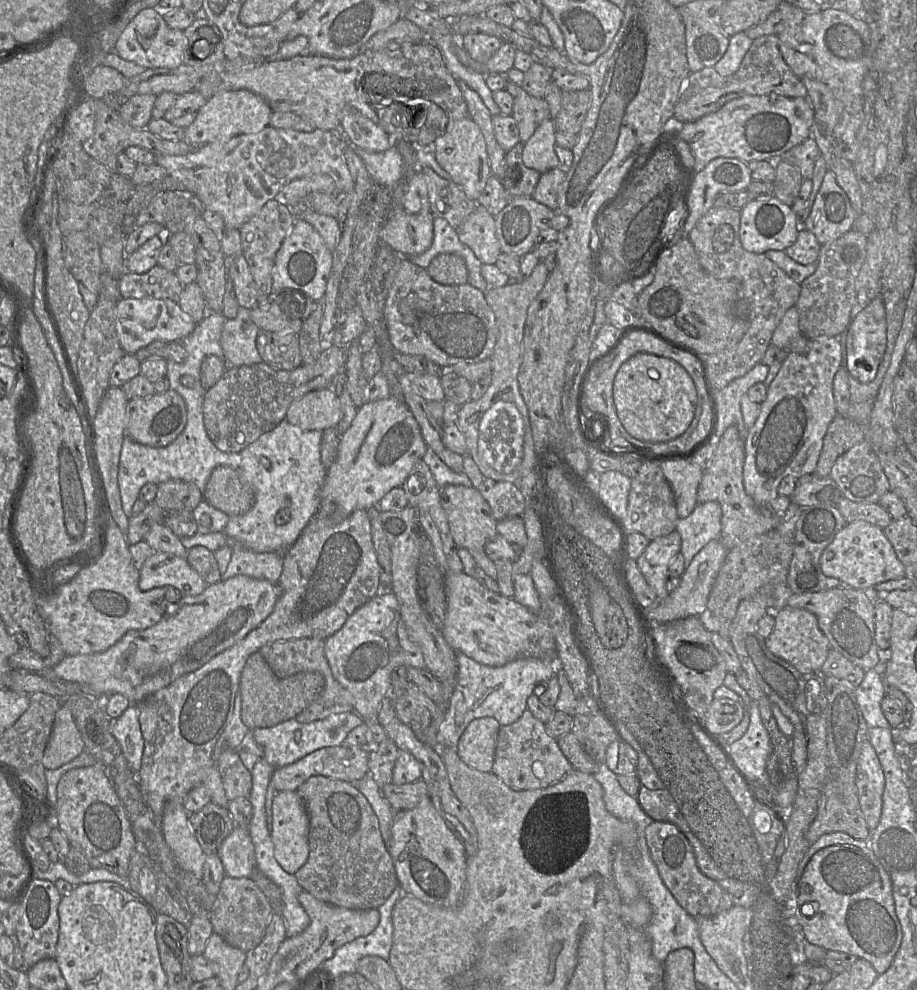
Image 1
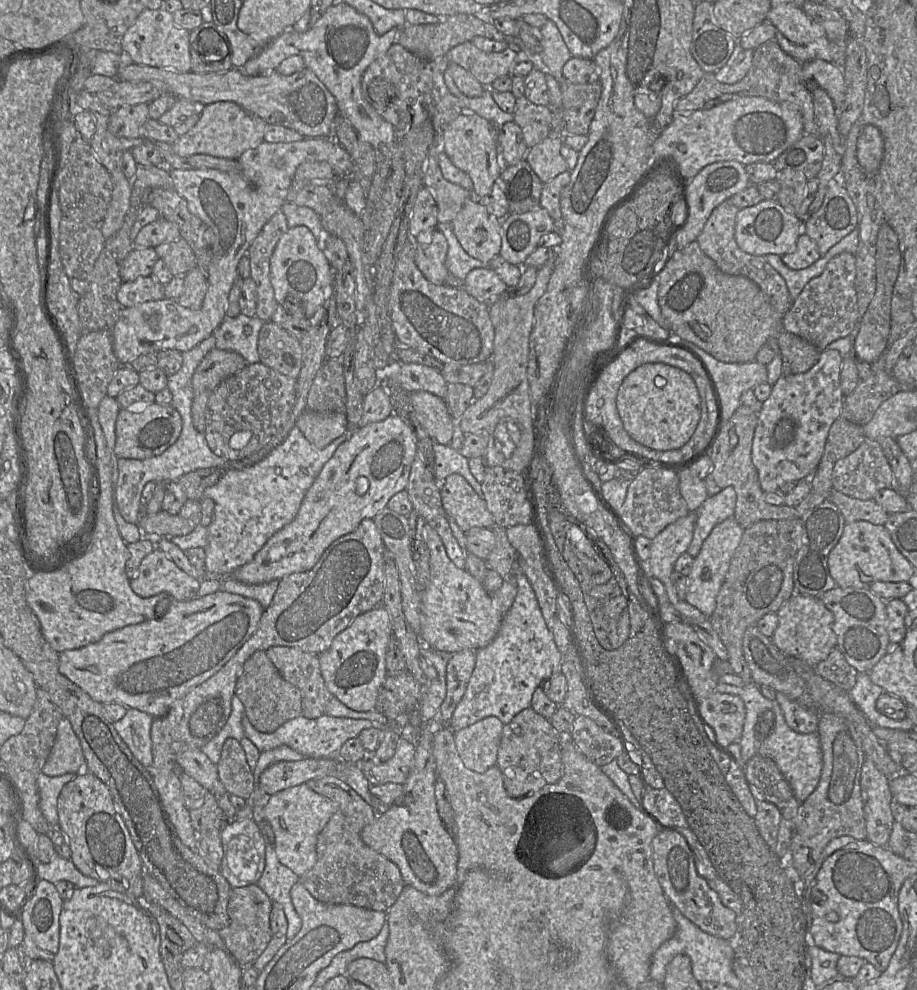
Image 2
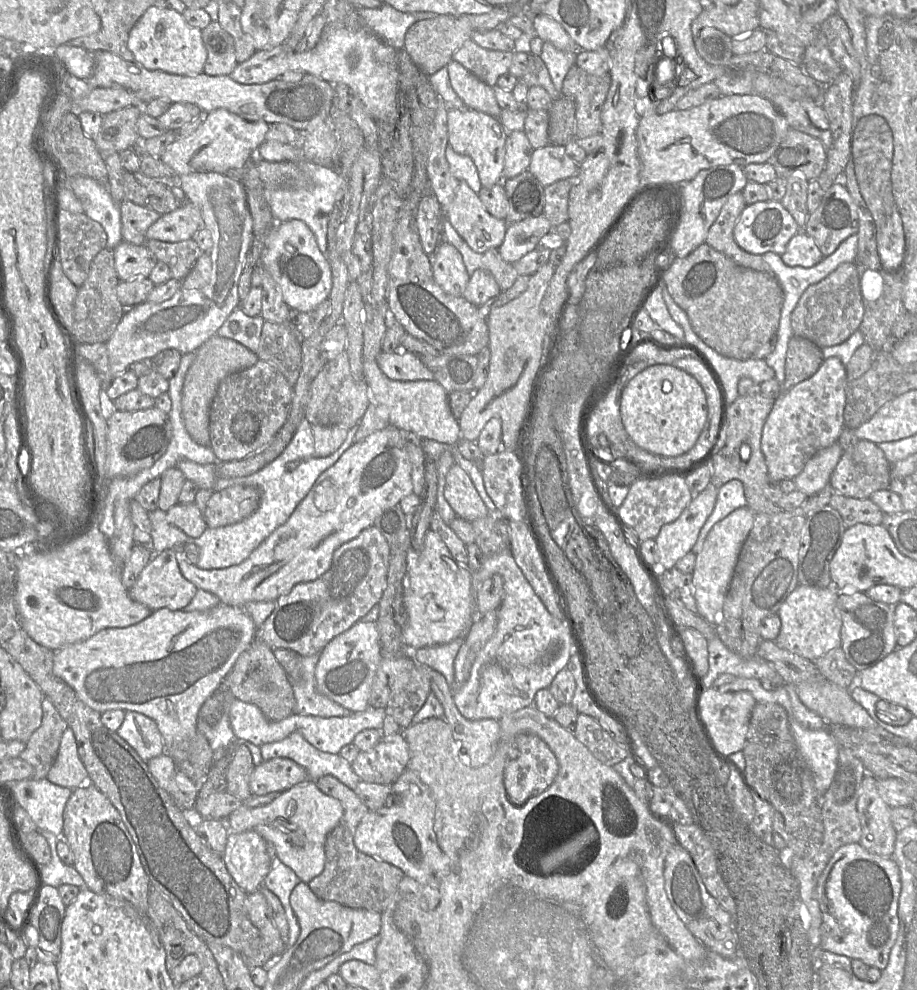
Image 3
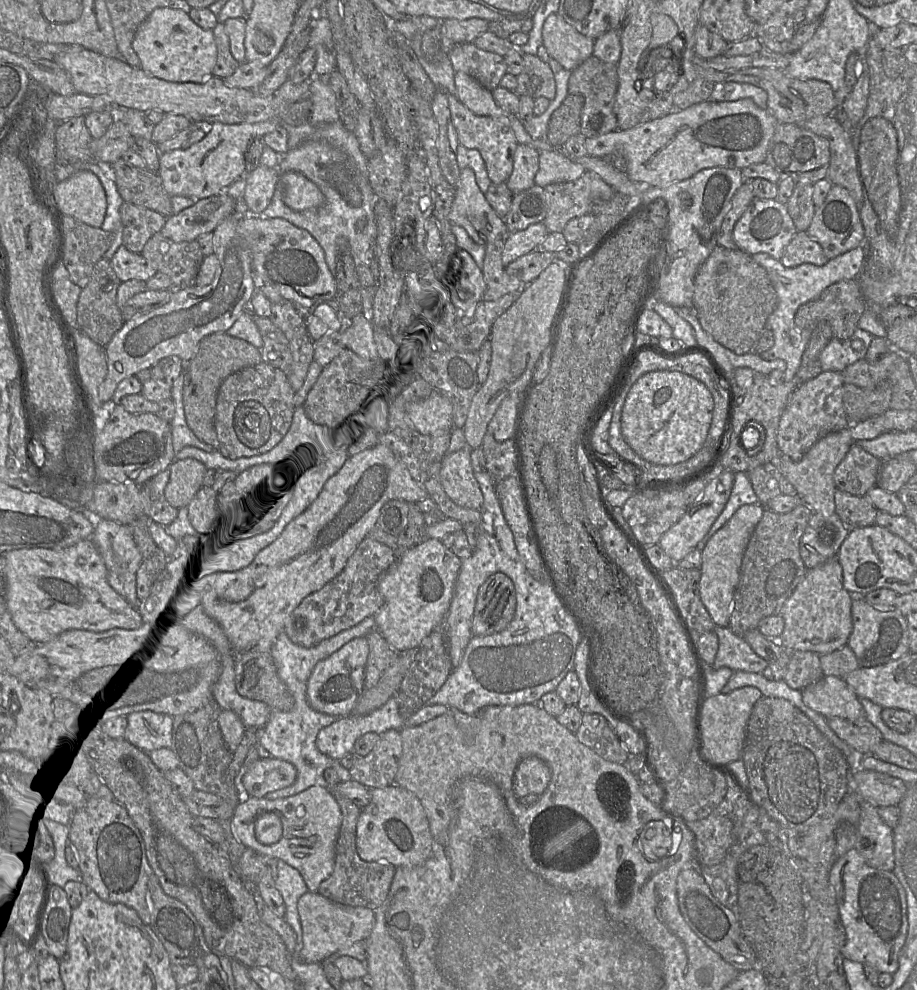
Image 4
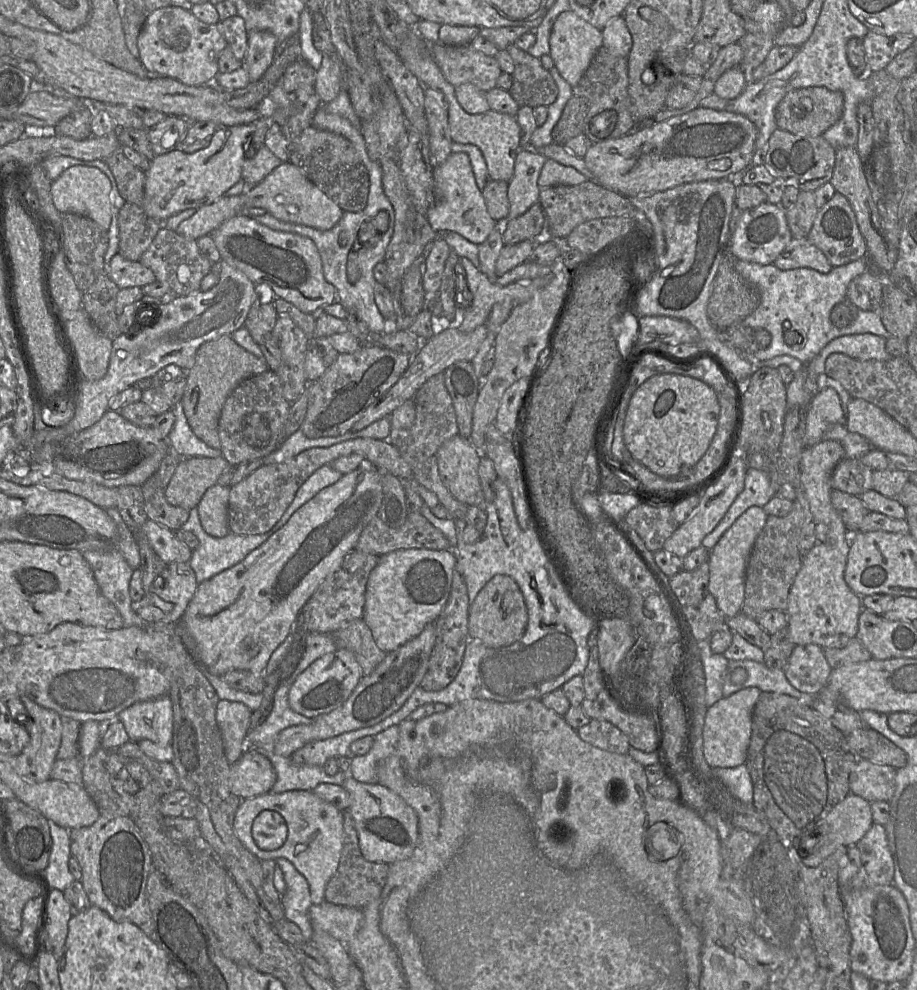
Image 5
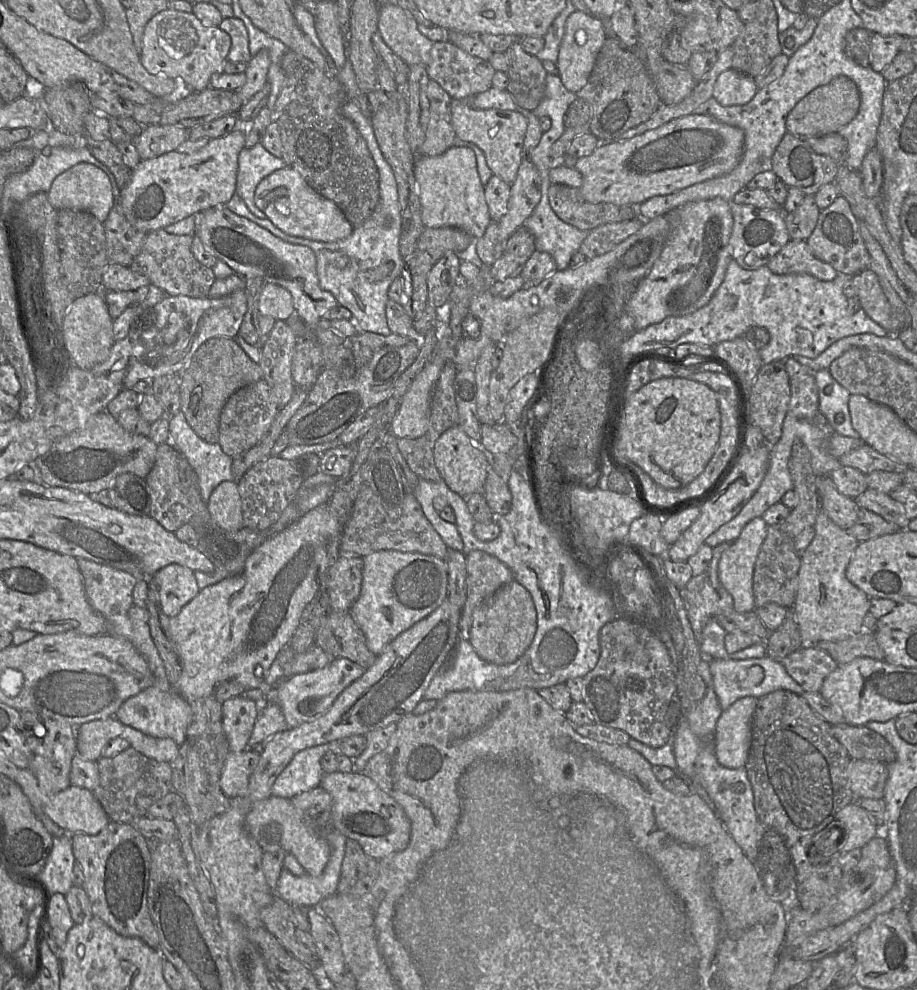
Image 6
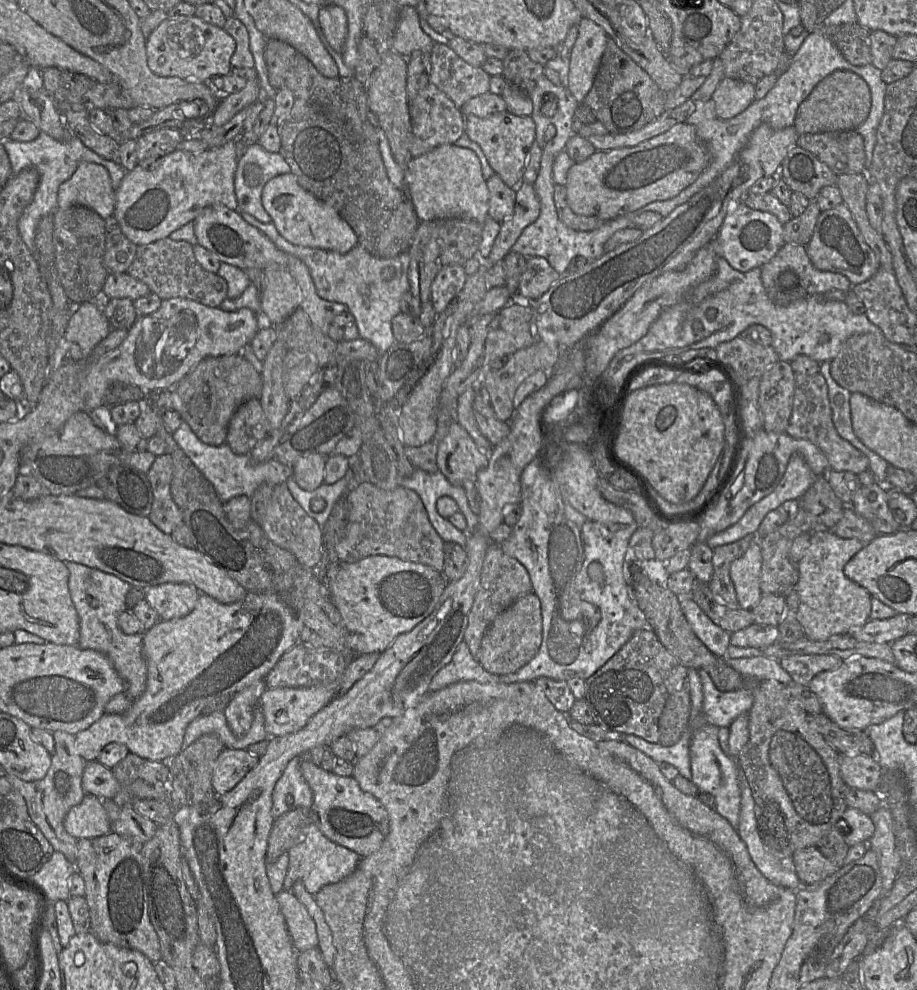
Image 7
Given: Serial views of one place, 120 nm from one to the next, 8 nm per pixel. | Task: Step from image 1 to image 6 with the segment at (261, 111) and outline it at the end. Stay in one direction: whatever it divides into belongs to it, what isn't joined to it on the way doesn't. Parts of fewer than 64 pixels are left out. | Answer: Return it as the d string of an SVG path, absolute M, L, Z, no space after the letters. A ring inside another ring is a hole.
M240 126L226 136L210 139L206 146L195 152L181 153L175 150L152 159L141 160L133 170L128 185L121 190L116 203L121 207L127 220L144 232L164 229L190 215L225 206L236 193L238 156L245 147L245 133L246 129Z

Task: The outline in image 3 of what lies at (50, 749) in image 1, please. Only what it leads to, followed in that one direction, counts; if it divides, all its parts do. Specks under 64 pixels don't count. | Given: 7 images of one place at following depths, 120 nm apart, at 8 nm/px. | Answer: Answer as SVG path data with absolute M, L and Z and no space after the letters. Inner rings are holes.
M70 727L63 732L56 759L46 778L51 783L70 789L91 782L79 757L76 738Z

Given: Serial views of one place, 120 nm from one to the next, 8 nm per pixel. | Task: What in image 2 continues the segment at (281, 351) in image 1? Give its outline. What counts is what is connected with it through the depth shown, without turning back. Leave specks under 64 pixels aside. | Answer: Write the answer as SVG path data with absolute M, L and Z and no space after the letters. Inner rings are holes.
M272 320L263 323L258 335L258 354L264 365L297 379L302 367L300 339Z

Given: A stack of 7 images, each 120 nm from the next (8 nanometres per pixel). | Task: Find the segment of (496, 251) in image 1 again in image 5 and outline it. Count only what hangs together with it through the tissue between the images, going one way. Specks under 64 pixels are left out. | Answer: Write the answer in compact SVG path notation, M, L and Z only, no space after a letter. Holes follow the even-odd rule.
M451 153L443 163L434 167L433 204L426 217L435 232L456 232L477 245L482 244L498 226L488 212L482 190L477 186L470 158L466 153Z

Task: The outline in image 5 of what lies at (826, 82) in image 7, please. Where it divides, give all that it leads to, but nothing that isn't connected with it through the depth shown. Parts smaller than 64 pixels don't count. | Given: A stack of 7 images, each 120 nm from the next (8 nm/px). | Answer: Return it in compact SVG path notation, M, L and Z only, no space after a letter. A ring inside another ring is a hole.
M822 86L800 88L789 91L776 108L777 127L793 134L821 136L842 116L844 96L840 91L831 91Z

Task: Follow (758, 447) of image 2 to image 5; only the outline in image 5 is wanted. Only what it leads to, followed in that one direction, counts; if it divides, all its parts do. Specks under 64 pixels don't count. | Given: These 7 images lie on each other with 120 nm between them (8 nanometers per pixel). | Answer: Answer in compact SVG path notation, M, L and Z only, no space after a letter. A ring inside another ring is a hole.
M833 388L819 391L806 409L804 448L823 441L823 435L835 424L845 425L845 413Z

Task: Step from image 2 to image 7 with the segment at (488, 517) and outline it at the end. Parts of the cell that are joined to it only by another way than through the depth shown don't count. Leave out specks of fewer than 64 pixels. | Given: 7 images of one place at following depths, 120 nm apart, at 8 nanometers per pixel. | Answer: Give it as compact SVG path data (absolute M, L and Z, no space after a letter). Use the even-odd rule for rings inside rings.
M453 422L439 443L437 467L455 486L476 482L477 474L489 464L491 454L476 445L469 433L457 422Z

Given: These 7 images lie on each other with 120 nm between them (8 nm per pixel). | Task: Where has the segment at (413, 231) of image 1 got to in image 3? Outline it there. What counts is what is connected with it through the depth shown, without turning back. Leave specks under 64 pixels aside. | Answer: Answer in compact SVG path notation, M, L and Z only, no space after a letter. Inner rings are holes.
M442 240L430 255L435 282L444 292L452 296L462 296L470 275L461 253L450 243Z

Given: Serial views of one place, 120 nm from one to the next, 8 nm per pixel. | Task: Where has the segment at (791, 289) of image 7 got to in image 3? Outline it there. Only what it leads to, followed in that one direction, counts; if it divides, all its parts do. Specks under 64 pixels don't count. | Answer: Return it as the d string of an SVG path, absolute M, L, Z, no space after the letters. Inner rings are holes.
M802 229L790 239L781 255L783 263L791 267L812 267L823 258L814 239Z

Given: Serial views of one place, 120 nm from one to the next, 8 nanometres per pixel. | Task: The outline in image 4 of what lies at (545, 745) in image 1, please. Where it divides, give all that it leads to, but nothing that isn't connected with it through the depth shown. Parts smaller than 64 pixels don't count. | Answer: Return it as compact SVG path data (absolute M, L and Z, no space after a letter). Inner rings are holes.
M529 756L519 763L512 790L514 798L520 807L535 802L546 790L551 779L551 769L542 759Z

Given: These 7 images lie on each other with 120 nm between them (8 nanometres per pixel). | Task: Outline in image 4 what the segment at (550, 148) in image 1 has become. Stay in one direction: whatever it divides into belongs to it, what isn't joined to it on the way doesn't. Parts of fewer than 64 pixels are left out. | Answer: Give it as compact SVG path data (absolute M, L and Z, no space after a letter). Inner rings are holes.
M561 149L541 151L539 154L539 169L535 175L535 184L545 187L554 183L565 183L577 180L585 168L570 159Z

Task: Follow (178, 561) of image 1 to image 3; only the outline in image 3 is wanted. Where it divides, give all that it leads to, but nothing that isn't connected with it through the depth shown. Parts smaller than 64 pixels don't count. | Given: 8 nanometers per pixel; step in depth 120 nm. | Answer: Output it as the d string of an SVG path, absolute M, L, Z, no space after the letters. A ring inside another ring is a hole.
M166 549L154 553L128 591L133 600L155 611L160 608L182 610L190 603L197 590L198 588L182 575L178 565L178 553L175 549Z

